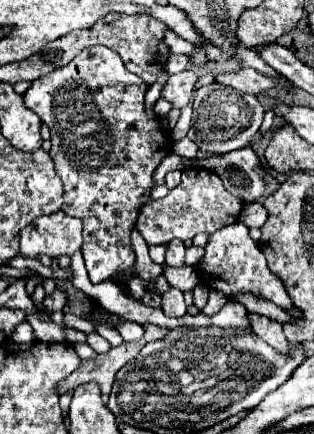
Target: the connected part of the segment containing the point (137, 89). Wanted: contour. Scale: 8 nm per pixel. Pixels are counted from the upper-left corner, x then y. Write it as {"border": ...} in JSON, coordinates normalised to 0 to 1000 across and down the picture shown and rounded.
{"border":[[[309,104],[258,118],[194,159],[124,177],[73,219],[80,242],[111,256],[162,302],[162,362],[207,435],[194,486],[264,509],[258,578],[296,652],[341,647],[354,634],[424,615],[430,578],[417,569],[417,532],[430,528],[449,472],[475,463],[475,440],[494,431],[487,399],[551,339],[545,306],[513,297],[506,270],[462,260],[468,205],[475,196],[449,177],[411,168],[360,113]]]}

